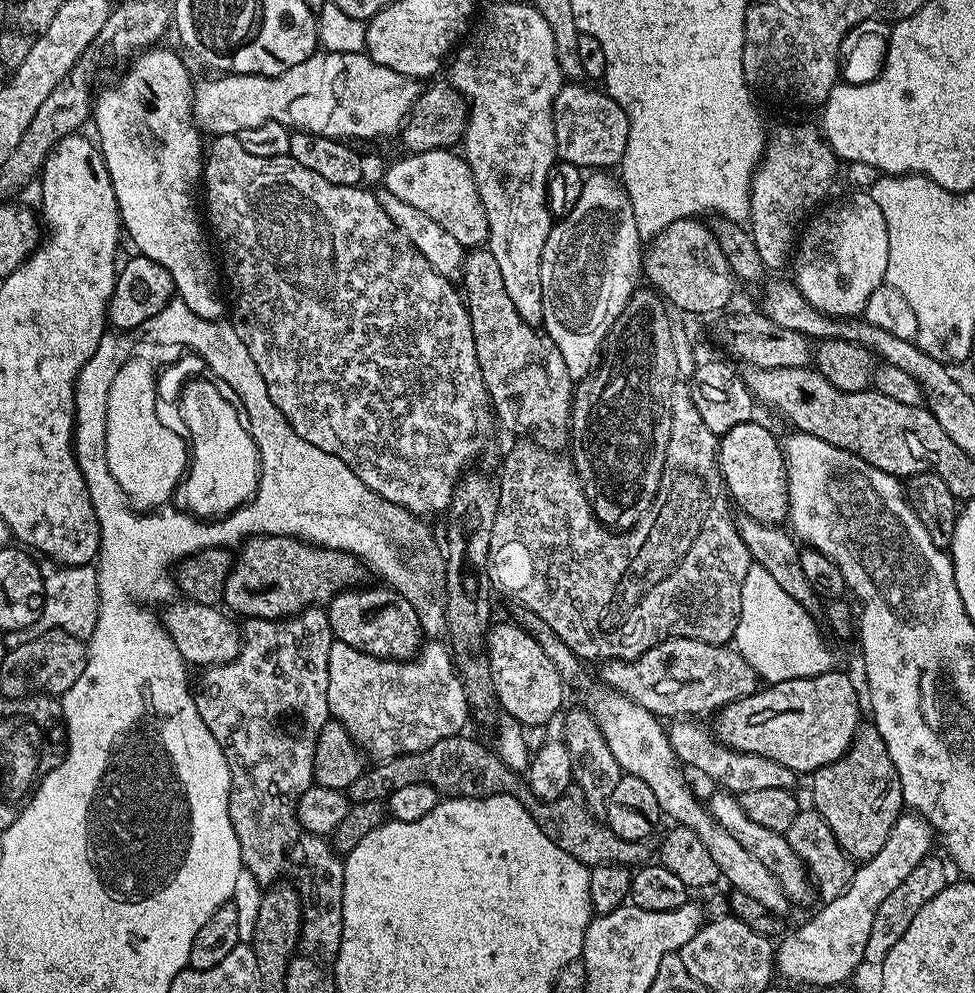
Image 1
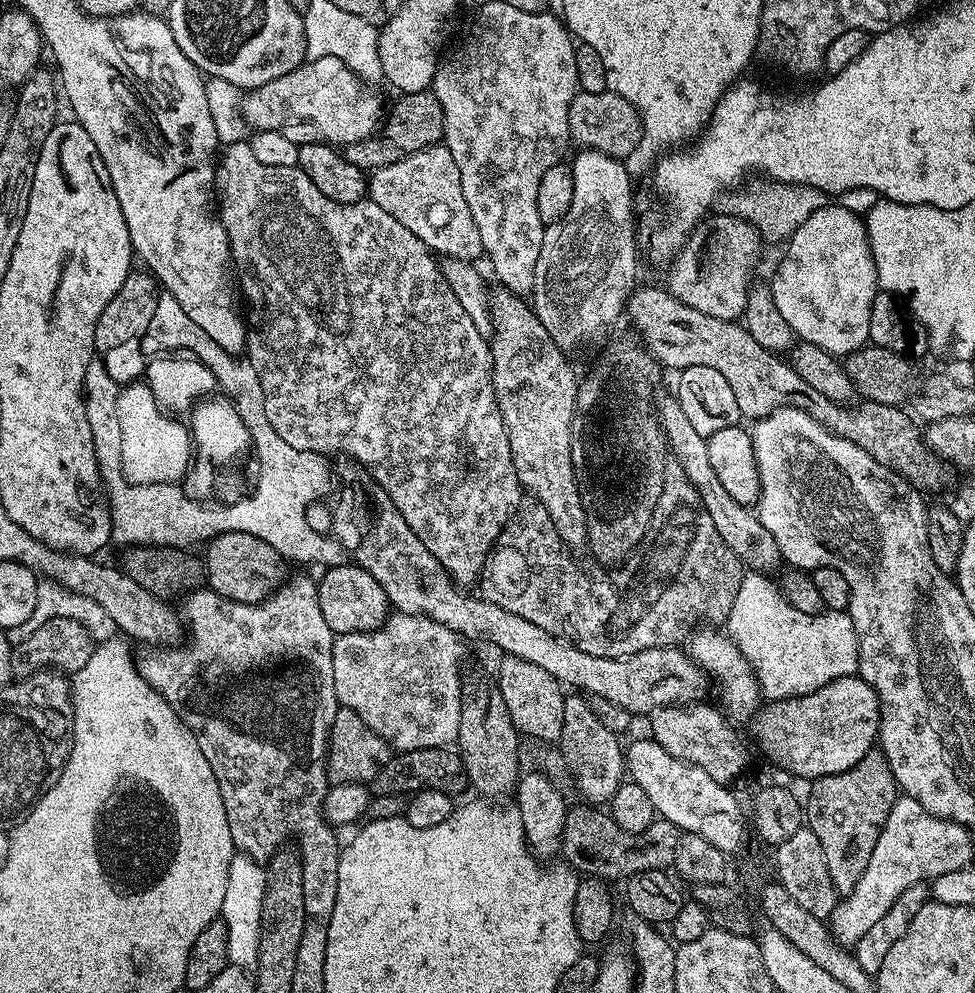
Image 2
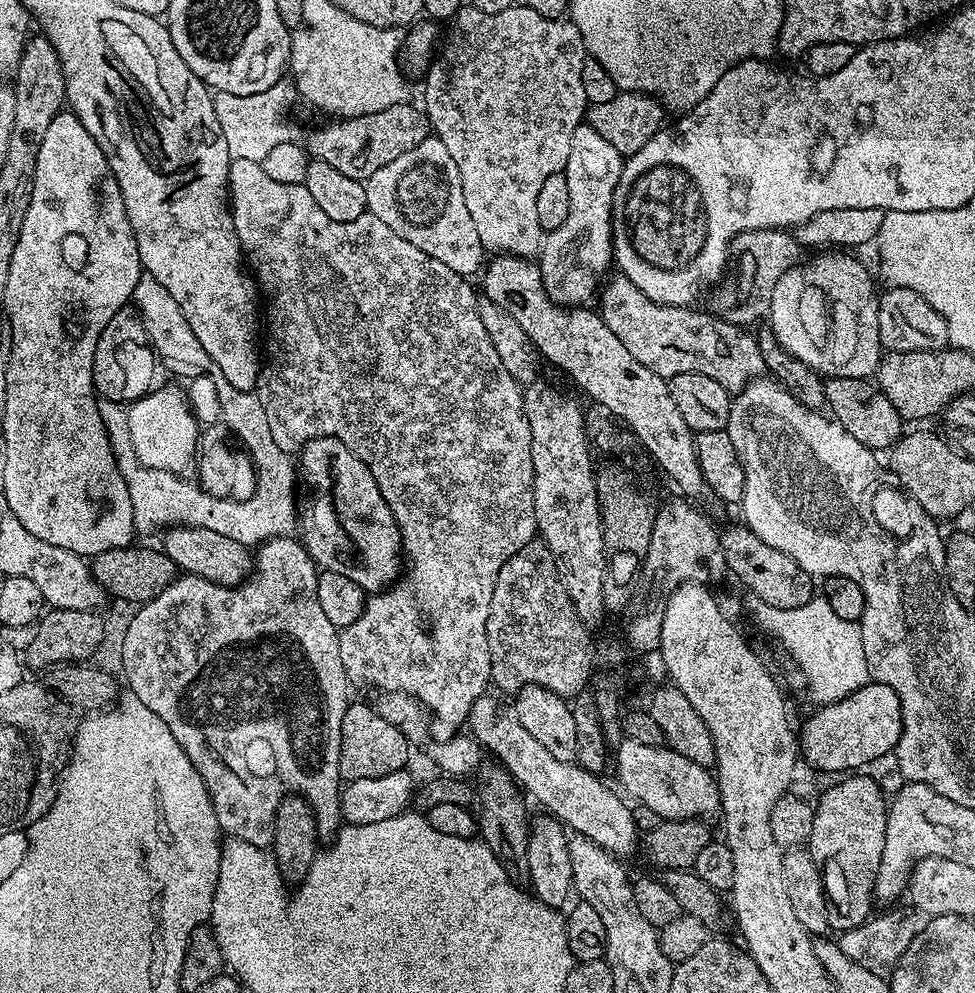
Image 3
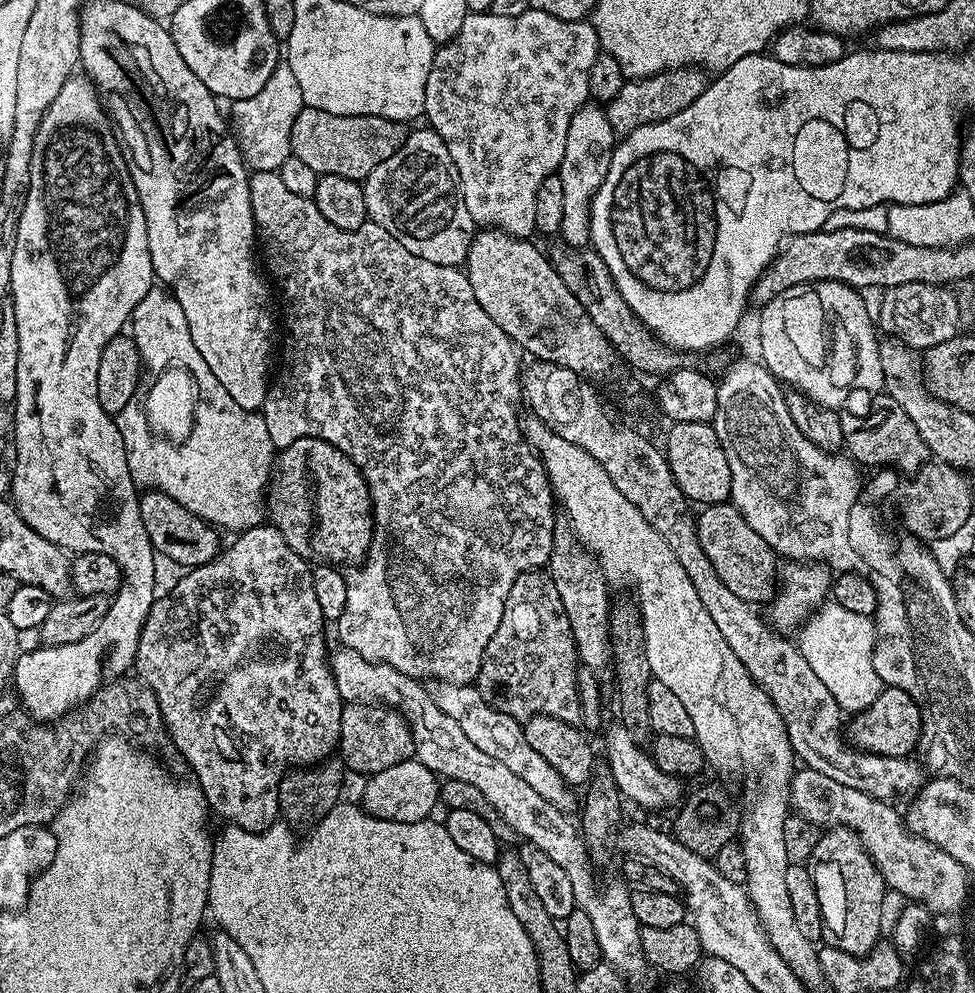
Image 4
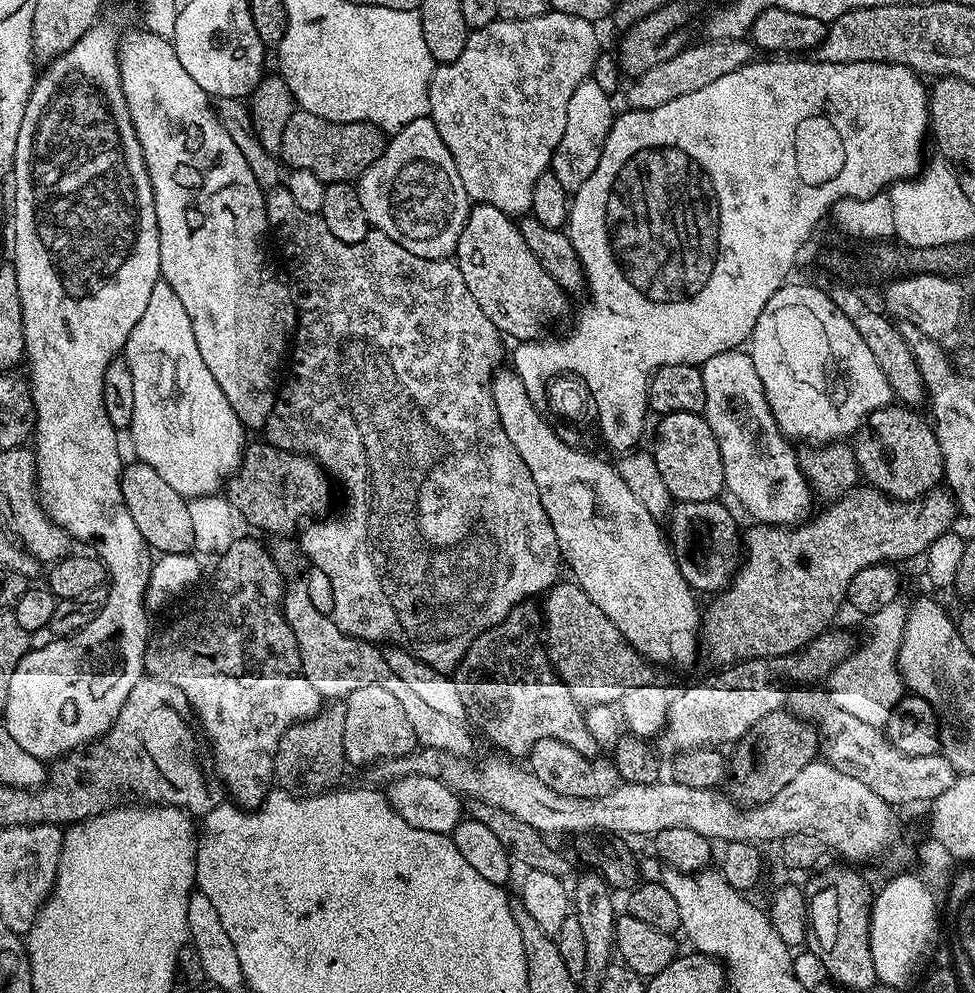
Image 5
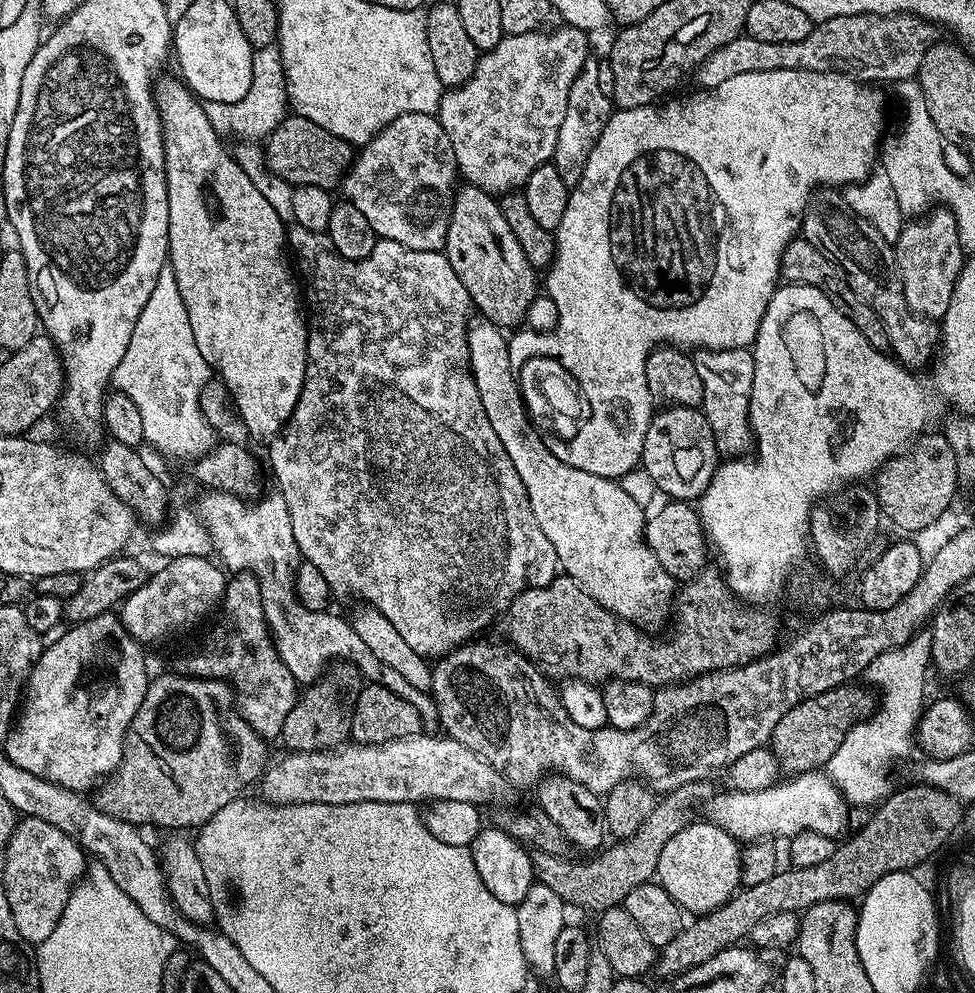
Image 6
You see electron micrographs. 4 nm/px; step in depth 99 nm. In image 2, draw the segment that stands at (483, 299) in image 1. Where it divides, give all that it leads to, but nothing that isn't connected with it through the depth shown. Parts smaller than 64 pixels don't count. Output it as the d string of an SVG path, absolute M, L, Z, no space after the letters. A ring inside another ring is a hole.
M500 286L493 289L489 297L492 315L492 385L496 391L496 406L502 414L504 429L510 442L510 454L520 479L521 489L533 492L539 503L548 511L556 532L562 540L583 545L586 540L587 522L584 519L583 504L578 494L576 475L572 465L572 419L576 416L576 393L578 376L568 365L565 349L559 348L546 334L546 326L537 318L527 299Z

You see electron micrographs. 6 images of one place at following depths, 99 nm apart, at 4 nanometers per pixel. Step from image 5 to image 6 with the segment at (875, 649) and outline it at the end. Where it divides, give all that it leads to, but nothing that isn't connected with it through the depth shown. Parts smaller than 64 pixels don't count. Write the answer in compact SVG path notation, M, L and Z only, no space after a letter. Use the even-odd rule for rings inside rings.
M921 630L902 646L883 652L874 662L870 662L866 680L873 689L878 690L878 707L867 720L855 724L846 734L842 746L834 750L826 766L826 775L844 795L849 805L879 805L894 791L891 764L900 760L914 748L916 723L926 707L924 700L924 679L930 672L932 659L932 638Z

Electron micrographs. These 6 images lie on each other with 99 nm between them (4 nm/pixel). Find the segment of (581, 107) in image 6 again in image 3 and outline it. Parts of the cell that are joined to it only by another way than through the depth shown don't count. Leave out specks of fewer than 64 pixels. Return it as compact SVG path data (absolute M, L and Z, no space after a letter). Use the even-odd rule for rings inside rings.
M581 122L574 130L570 158L566 158L563 170L566 186L570 186L570 214L566 214L566 222L558 230L545 235L538 257L542 286L556 304L591 305L602 281L609 275L608 267L613 267L612 206L624 161L625 157L587 122Z

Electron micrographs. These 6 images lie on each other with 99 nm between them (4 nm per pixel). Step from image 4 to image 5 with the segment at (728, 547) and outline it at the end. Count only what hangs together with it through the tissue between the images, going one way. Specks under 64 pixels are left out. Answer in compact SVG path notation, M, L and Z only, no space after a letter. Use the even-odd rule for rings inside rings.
M719 499L706 502L681 500L671 509L666 520L666 539L678 562L678 570L697 594L716 594L727 588L738 567L736 555L740 552L740 556L742 552L736 520L732 517L731 510L720 503Z

